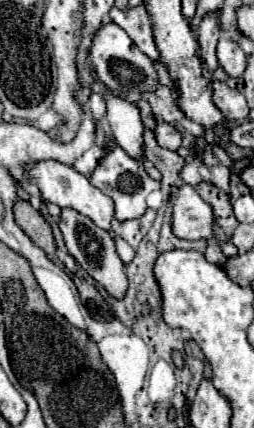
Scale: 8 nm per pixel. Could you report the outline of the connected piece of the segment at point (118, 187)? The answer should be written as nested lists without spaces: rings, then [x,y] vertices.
[[[110,142],[110,146],[106,148],[102,160],[98,162],[96,170],[94,170],[92,176],[90,176],[90,182],[92,182],[96,188],[100,188],[102,192],[106,192],[106,194],[114,200],[114,204],[116,204],[114,216],[116,216],[116,220],[120,220],[120,222],[122,222],[122,220],[132,220],[132,218],[142,216],[142,214],[146,212],[146,208],[148,208],[148,206],[146,206],[148,194],[150,194],[152,190],[160,188],[160,182],[148,176],[144,164],[142,164],[140,160],[130,158],[116,142]]]

